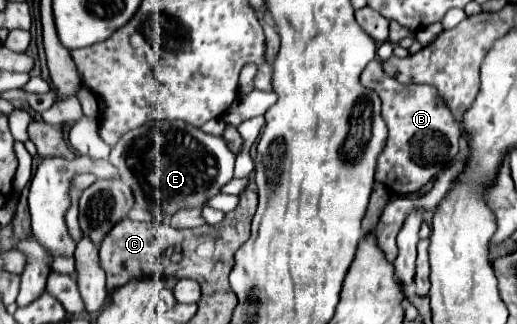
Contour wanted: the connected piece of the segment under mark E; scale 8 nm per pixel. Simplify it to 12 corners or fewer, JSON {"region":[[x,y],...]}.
{"region":[[186,121],[126,131],[110,163],[170,219],[234,177],[226,141]]}

